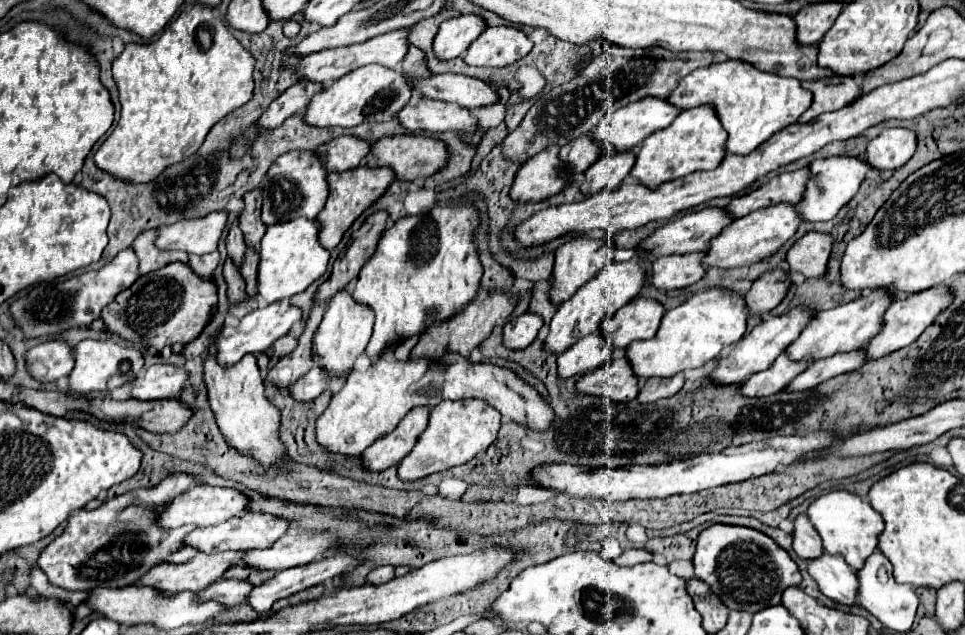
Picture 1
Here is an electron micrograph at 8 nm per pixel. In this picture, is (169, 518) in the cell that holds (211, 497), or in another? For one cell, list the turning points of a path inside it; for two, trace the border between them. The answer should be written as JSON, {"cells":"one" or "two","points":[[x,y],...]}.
{"cells":"one","points":[[190,507]]}

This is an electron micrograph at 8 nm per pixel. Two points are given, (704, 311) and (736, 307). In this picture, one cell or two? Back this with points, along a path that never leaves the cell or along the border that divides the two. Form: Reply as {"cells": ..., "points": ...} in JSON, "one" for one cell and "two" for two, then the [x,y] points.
{"cells":"one","points":[[723,315]]}

